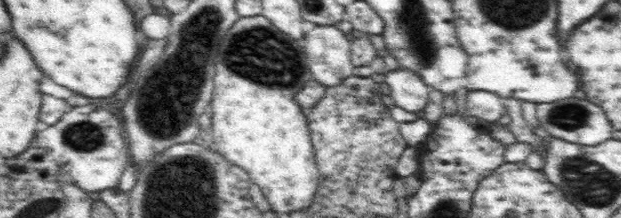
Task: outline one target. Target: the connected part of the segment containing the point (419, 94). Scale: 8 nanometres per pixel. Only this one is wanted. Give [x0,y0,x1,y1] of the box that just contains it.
[384,69,431,113]

